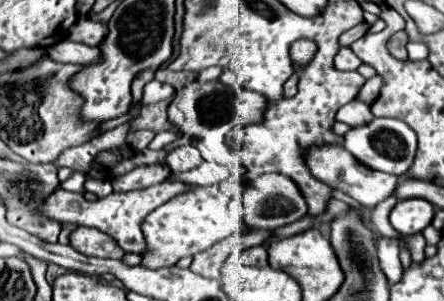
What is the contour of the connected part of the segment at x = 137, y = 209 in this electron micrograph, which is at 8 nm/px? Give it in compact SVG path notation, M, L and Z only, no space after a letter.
M163 181L161 185L153 185L149 189L137 189L133 193L111 193L109 197L97 199L97 201L87 201L83 195L79 193L69 193L65 189L57 189L53 191L35 211L53 219L53 221L67 221L67 223L75 223L75 225L85 225L85 227L95 227L107 235L111 235L117 245L123 251L131 251L131 253L143 253L145 249L145 239L141 239L141 223L145 221L145 217L155 211L159 207L159 203L167 203L171 197L187 191L187 183L179 183L179 181Z

